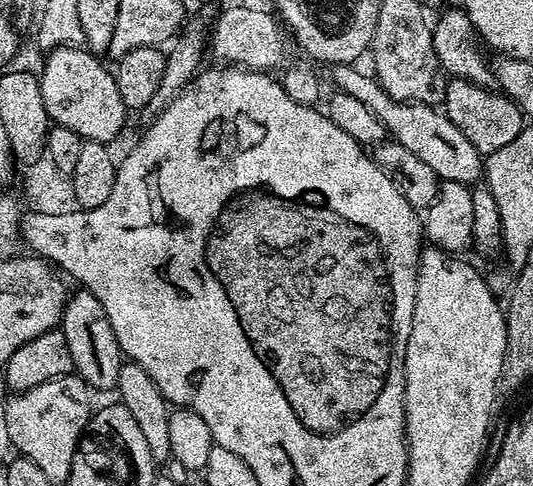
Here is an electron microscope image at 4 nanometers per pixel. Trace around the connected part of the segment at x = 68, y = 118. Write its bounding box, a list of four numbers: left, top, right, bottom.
[38,46,126,145]

